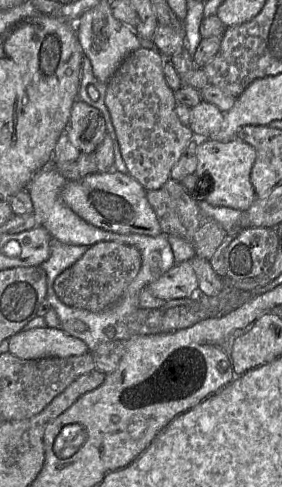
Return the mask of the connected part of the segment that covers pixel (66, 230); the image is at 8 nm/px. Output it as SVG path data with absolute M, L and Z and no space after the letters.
M53 164L39 171L28 185L28 191L34 208L34 216L40 226L47 229L51 235L63 244L69 245L87 245L91 246L101 241L115 241L119 243L145 244L147 248L151 248L151 253L160 250L161 245L171 246L165 234L161 233L157 236L148 236L140 234L118 234L115 232L98 228L74 213L61 200L60 193L67 179L63 177L54 167Z

